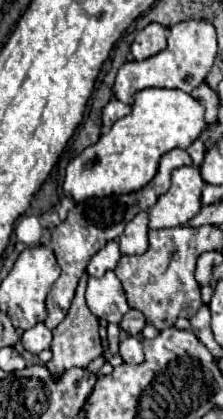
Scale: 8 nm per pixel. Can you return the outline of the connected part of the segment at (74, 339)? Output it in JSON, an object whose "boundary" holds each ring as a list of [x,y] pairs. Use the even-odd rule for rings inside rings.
{"boundary":[[[84,272],[80,282],[78,282],[78,288],[76,288],[76,296],[72,300],[72,306],[66,314],[66,318],[52,330],[54,334],[54,340],[52,340],[52,360],[46,364],[46,368],[52,372],[52,378],[60,378],[64,374],[64,370],[68,368],[86,368],[94,358],[98,358],[102,354],[102,344],[100,344],[100,336],[98,336],[98,318],[90,312],[90,308],[86,306],[86,300],[84,300],[84,290],[86,290],[86,282],[88,282],[88,274]]]}

